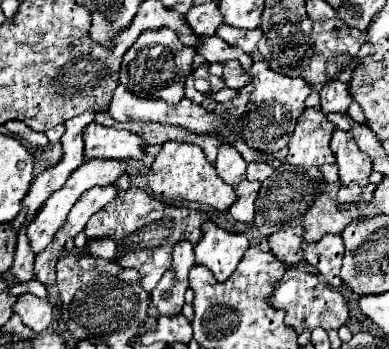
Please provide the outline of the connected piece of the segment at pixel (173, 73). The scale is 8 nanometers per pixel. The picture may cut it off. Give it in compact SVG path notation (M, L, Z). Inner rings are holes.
M155 31L141 33L139 39L133 43L133 47L125 53L121 71L119 71L119 83L129 87L131 93L137 93L137 97L153 97L153 99L169 101L169 105L177 105L177 101L181 101L181 97L185 97L185 81L193 71L191 63L195 57L195 49L191 49L191 47L171 49L157 39L153 43L153 41L149 41L149 37L153 33Z

